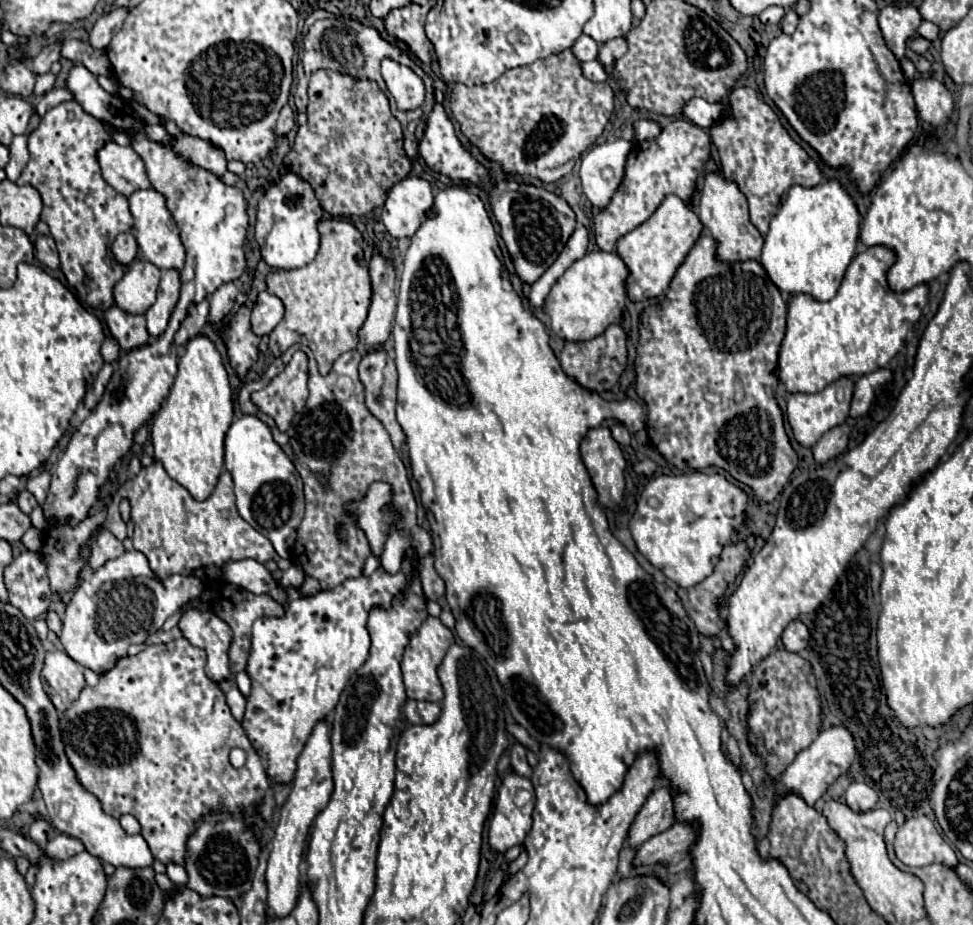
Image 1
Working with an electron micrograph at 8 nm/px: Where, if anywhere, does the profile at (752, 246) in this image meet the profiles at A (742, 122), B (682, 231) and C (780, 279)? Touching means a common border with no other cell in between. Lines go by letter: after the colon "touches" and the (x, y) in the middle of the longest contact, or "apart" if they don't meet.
A: touches (746, 200)
B: touches (700, 221)
C: touches (762, 247)

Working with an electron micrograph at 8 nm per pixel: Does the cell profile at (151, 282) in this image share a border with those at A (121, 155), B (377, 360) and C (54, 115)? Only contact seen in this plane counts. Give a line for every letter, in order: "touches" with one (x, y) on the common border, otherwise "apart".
A: apart
B: apart
C: touches (112, 290)

